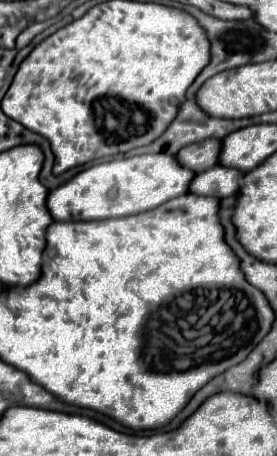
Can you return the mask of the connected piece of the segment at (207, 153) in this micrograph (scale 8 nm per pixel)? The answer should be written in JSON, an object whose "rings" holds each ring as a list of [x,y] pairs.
{"rings":[[[207,138],[199,144],[185,146],[177,152],[177,160],[181,166],[193,170],[193,172],[203,172],[219,164],[219,154],[221,154],[221,140],[217,138]]]}

